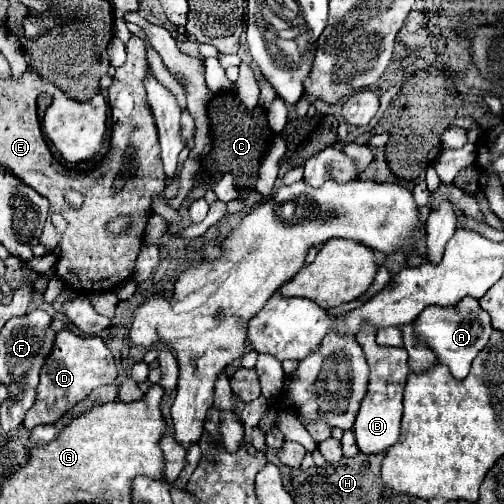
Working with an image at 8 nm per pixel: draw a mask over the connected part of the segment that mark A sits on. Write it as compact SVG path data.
M464 298L456 306L430 306L414 320L416 336L434 350L440 364L448 366L454 378L462 380L470 372L476 354L488 344L492 334L490 316L480 308L476 298Z

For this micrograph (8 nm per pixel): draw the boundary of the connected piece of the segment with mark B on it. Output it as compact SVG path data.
M364 328L364 332L356 336L360 346L364 348L364 354L370 366L368 392L366 392L366 398L362 400L362 406L356 416L356 424L354 424L356 442L364 454L384 452L392 444L398 442L400 420L402 420L402 392L404 392L406 378L408 378L408 362L406 362L408 354L404 352L404 348L378 346L374 340L374 330L376 328Z

